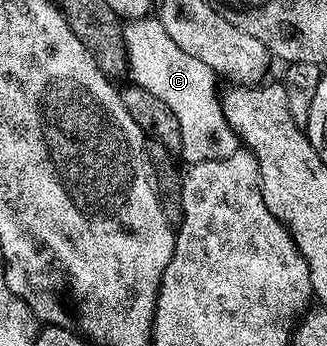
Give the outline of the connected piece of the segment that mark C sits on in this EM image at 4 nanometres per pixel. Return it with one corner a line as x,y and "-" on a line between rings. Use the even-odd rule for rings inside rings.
149,16
147,18
134,18
123,23
124,28
124,53
128,58
128,66
132,69
131,81
137,86
146,88
153,96
158,96
174,116
178,116
178,128
182,128
182,144
180,145
179,157
185,158
185,163
205,162
206,160
222,160
234,156
241,149
242,143
230,128
230,124
224,115
224,103
221,91
216,91
218,75
202,60
190,56
190,52
184,52
170,36
166,36
166,30
162,28
159,17

